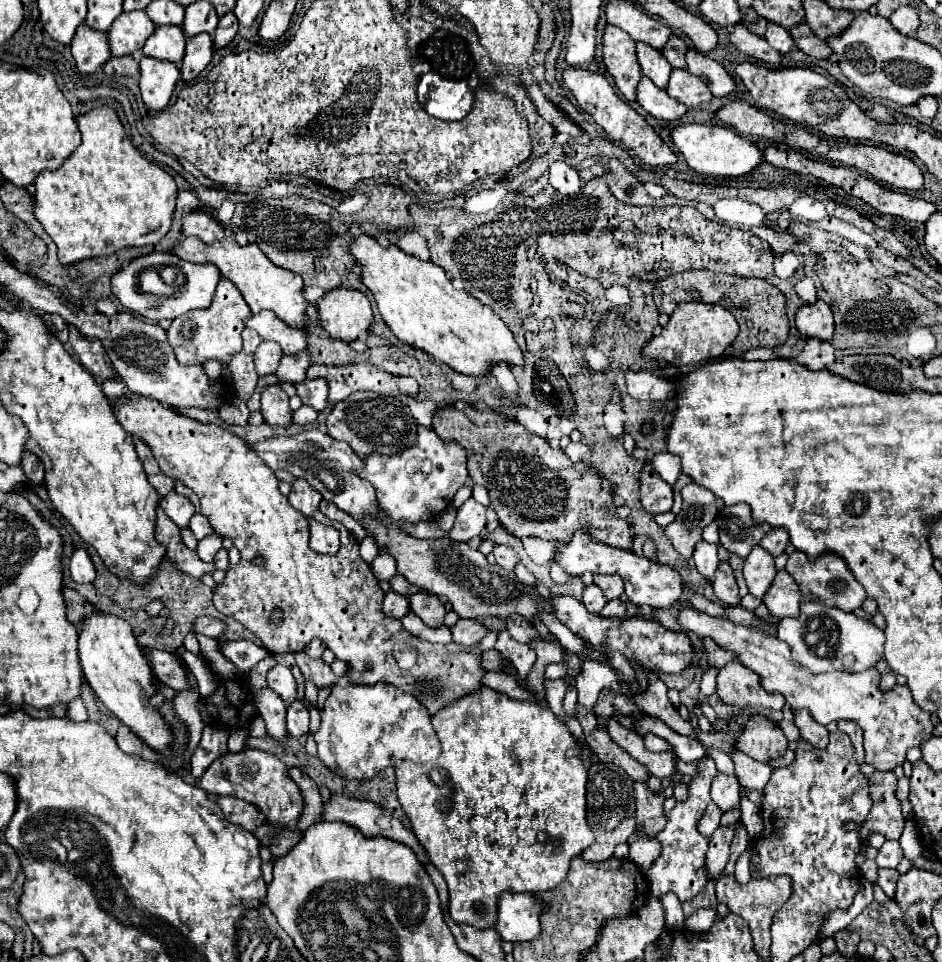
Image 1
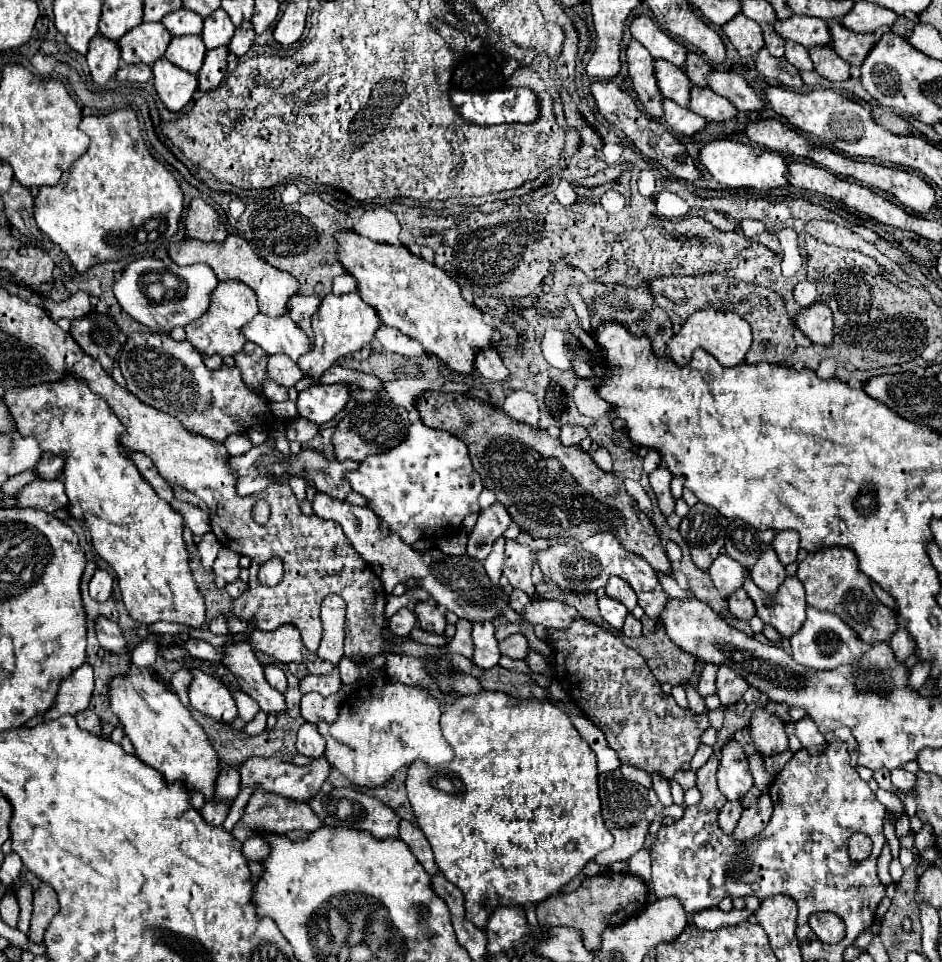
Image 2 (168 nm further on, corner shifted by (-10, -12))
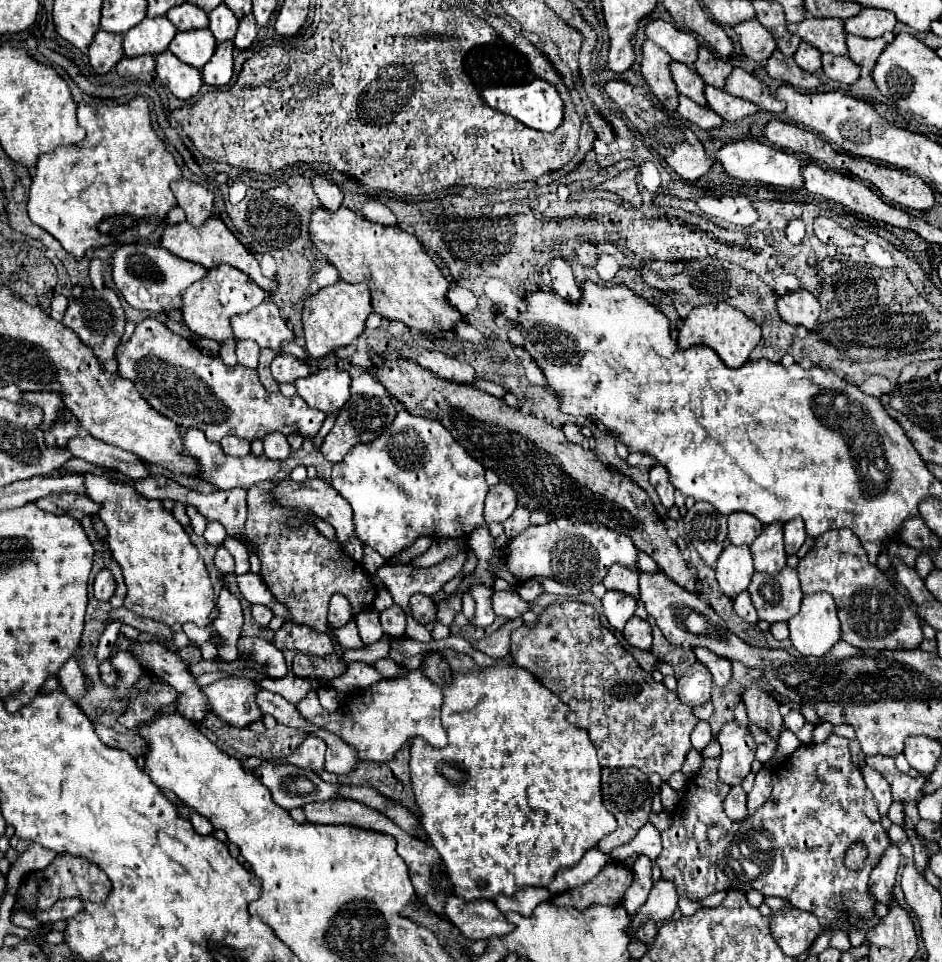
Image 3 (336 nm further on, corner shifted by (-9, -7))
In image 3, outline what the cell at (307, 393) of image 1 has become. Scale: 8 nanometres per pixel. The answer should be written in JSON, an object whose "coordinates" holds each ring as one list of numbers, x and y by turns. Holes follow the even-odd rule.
{"coordinates":[[327,367,311,373,305,379,297,379,295,387,297,395,303,397,309,407,319,409,325,415,331,415,347,403,351,395,351,377,347,371]]}

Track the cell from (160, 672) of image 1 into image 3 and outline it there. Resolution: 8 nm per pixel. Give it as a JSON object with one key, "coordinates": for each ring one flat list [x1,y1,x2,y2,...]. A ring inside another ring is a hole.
{"coordinates":[[229,677,201,687,211,711,233,727,247,727,263,715,255,703,257,689,255,681,243,677]]}

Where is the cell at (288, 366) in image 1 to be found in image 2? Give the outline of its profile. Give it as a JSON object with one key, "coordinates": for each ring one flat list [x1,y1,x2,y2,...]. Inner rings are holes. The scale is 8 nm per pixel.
{"coordinates":[[328,294,316,314,312,316,312,330,314,330,314,346,308,354,304,354,298,360,298,366,304,374,312,374,316,380,324,370,328,370,338,358,350,356,356,350,364,348,370,344,374,338,376,330,380,328,380,318,374,308,370,308,358,294,344,294,344,296,334,296]]}

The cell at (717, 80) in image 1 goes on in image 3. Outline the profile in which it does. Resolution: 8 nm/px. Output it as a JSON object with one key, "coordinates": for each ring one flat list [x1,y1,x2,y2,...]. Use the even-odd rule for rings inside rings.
{"coordinates":[[735,67,729,73,729,77,725,79,725,91,735,97,755,103,763,111,781,113,785,109,785,105,781,105,781,101,777,101,773,97,773,93,769,91,767,85,763,85,759,79,755,79,751,73,747,73,741,67]]}

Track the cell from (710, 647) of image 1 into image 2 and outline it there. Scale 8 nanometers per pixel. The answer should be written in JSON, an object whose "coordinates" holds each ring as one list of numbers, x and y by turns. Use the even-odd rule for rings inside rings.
{"coordinates":[[706,664,704,670,700,672,700,676,698,676,698,688,696,690,698,690,698,694,702,698,706,698,706,696,716,692,716,686,714,686,716,672,718,672,718,666,714,666,714,664]]}

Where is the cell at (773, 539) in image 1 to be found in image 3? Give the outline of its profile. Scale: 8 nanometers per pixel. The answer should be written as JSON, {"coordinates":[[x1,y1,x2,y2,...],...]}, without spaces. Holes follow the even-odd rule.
{"coordinates":[[801,517,789,521,783,525,785,527,785,553,787,555,795,555,799,551,799,547,805,541,805,525,801,521]]}

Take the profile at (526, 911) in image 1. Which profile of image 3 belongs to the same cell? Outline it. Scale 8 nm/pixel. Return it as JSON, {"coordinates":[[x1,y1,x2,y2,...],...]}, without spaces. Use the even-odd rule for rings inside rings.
{"coordinates":[[451,895,445,903,445,913,453,925,471,941,487,941,495,935,507,935,515,927,505,919,493,901,465,903]]}

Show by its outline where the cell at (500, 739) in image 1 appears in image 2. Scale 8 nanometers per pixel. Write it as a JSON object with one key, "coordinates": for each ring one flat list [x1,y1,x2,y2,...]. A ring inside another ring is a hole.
{"coordinates":[[480,690,478,694,468,694,468,696,458,696,456,702,446,704,442,708,442,718,440,718,442,734,446,742,454,748,454,758,448,764,442,766,426,766,424,762,412,762,406,778,406,790,408,790,408,800,414,808,418,826,426,834,434,860,438,868,444,872,446,880,456,884,462,894,464,894,464,908,466,908,466,918,476,926,482,928,486,926,490,914,498,906,526,906,526,904,536,904,546,900,548,896,560,894,560,890,574,880,584,866,594,860,594,856,606,848,612,846,614,836,608,832,604,826,602,814,600,814,600,798,598,798,598,772,596,772,596,754,590,750,588,742,578,734,578,730,572,726,570,718,558,710,552,702,548,700,518,700,512,698,504,692,490,692,490,690]]}

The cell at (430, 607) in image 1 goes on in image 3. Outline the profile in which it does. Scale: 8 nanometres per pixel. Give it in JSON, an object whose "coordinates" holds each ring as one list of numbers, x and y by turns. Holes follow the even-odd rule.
{"coordinates":[[415,593,411,597,411,611,413,611,413,617,423,623,423,625,433,625,435,619,437,619,437,605,431,597,425,597,423,593]]}

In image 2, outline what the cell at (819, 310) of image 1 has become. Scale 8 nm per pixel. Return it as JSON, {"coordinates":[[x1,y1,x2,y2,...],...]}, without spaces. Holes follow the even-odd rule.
{"coordinates":[[812,304,802,308,794,318,796,328,800,328,814,344,828,346,832,342,832,312,824,304]]}

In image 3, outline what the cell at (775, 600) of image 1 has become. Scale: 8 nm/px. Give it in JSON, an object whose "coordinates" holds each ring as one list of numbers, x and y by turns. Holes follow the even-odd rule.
{"coordinates":[[791,567,781,569,781,573,773,577,755,573,747,591,751,593,759,619,769,623,789,621,789,617,799,613,803,599,797,571]]}

